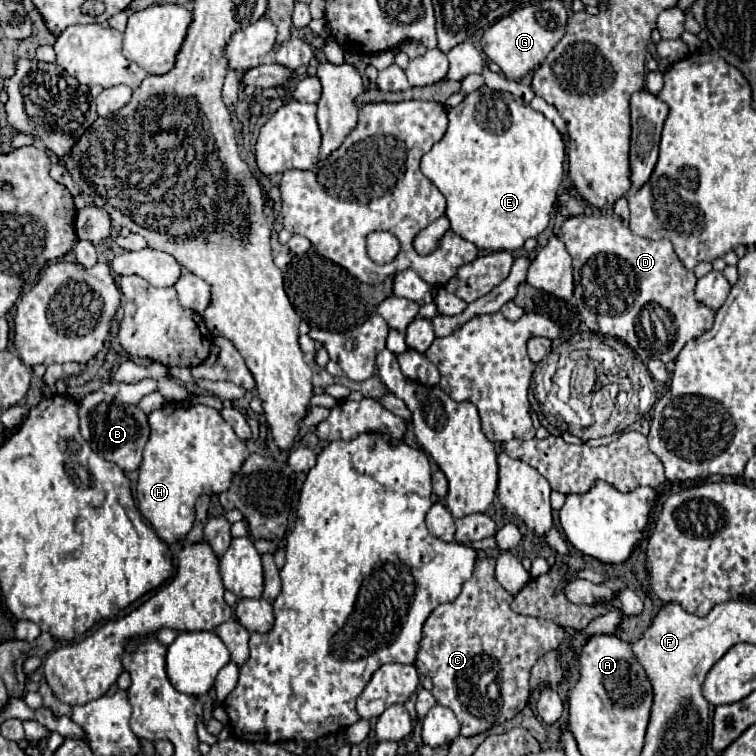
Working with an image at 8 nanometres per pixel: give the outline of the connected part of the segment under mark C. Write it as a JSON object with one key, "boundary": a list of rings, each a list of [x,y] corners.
{"boundary":[[[478,557],[472,579],[464,583],[462,593],[452,603],[444,603],[430,613],[424,627],[422,647],[418,651],[416,667],[420,673],[428,675],[434,681],[432,695],[440,705],[446,705],[454,711],[460,721],[462,735],[478,735],[490,727],[512,719],[528,703],[528,679],[534,663],[548,651],[562,647],[568,639],[568,633],[552,621],[524,617],[510,609],[512,595],[496,581],[494,577],[496,561],[492,557]]]}

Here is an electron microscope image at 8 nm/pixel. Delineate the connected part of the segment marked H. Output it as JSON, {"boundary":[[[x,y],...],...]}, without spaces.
{"boundary":[[[168,403],[162,407],[162,411],[154,411],[148,415],[152,435],[150,441],[144,447],[144,457],[140,465],[140,475],[138,475],[138,487],[136,487],[136,497],[138,497],[138,507],[142,515],[148,519],[156,535],[166,543],[174,545],[180,543],[188,531],[194,525],[194,503],[198,495],[206,493],[222,493],[230,487],[238,467],[244,463],[248,449],[242,439],[234,433],[234,429],[218,415],[216,409],[204,407],[204,405],[178,405],[178,403]]]}

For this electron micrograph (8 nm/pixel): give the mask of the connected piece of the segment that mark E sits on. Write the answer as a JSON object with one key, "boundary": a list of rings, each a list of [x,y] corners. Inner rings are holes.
{"boundary":[[[480,87],[478,91],[474,93],[468,93],[466,99],[448,111],[448,129],[444,133],[444,137],[434,143],[434,147],[422,157],[422,173],[438,187],[438,191],[444,195],[446,199],[446,217],[450,219],[450,225],[452,225],[452,231],[474,243],[478,249],[484,249],[484,251],[518,251],[524,247],[524,241],[528,237],[538,237],[546,225],[548,225],[548,219],[550,219],[550,211],[554,207],[554,201],[556,201],[556,193],[558,193],[558,187],[564,179],[564,161],[566,161],[566,151],[564,151],[564,139],[560,135],[560,131],[554,127],[552,121],[548,121],[542,113],[534,111],[528,103],[524,103],[522,99],[518,97],[512,97],[510,93],[500,93],[500,91],[494,91],[490,87]]]}

